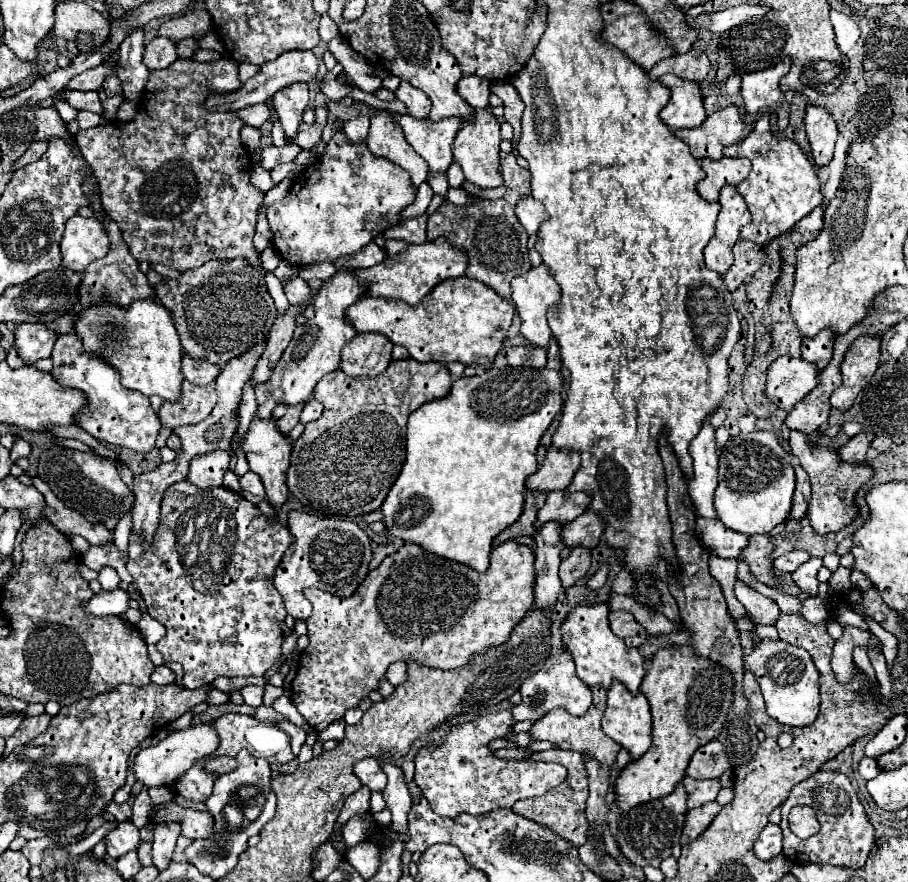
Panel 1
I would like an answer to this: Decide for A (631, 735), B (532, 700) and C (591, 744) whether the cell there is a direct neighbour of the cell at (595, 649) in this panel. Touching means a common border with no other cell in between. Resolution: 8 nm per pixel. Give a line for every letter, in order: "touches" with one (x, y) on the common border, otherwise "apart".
A: touches (623, 685)
B: touches (574, 668)
C: touches (600, 684)

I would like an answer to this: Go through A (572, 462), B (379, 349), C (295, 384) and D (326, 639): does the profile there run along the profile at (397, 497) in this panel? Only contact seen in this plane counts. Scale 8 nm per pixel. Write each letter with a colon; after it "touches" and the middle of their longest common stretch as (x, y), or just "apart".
A: touches (530, 475)
B: apart
C: apart
D: touches (453, 560)

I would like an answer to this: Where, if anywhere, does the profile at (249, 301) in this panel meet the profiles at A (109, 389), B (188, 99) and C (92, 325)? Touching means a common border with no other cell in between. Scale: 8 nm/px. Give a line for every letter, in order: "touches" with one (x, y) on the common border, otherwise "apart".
A: apart
B: touches (246, 262)
C: touches (172, 321)

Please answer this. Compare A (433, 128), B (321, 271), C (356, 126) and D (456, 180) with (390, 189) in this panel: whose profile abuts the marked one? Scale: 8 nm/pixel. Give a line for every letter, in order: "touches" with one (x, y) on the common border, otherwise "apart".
A: apart
B: touches (316, 262)
C: touches (350, 141)
D: apart

